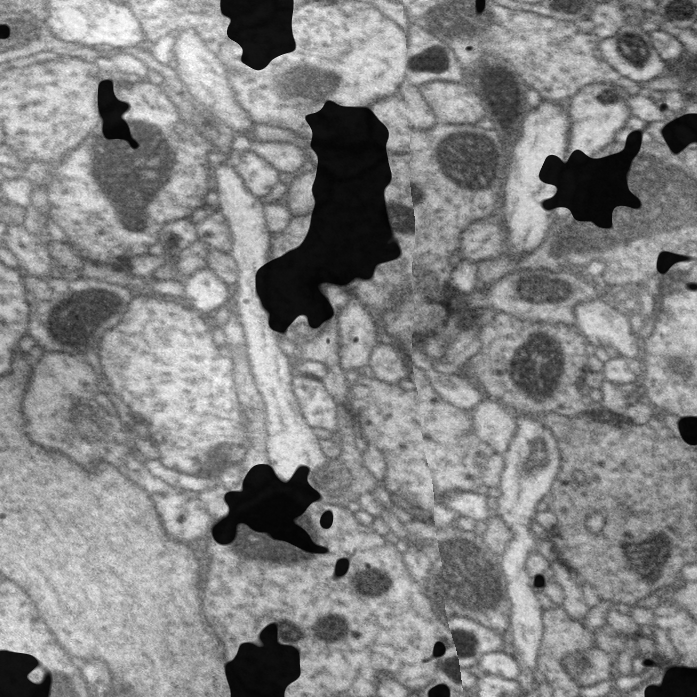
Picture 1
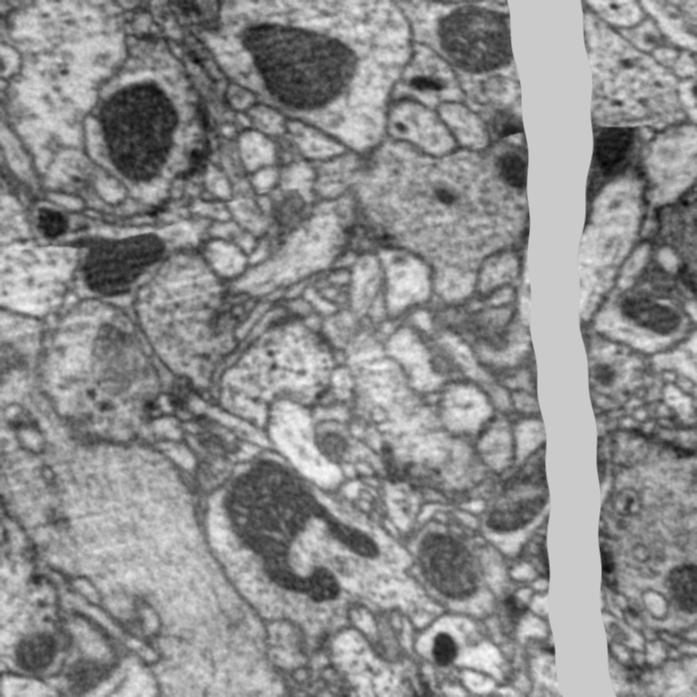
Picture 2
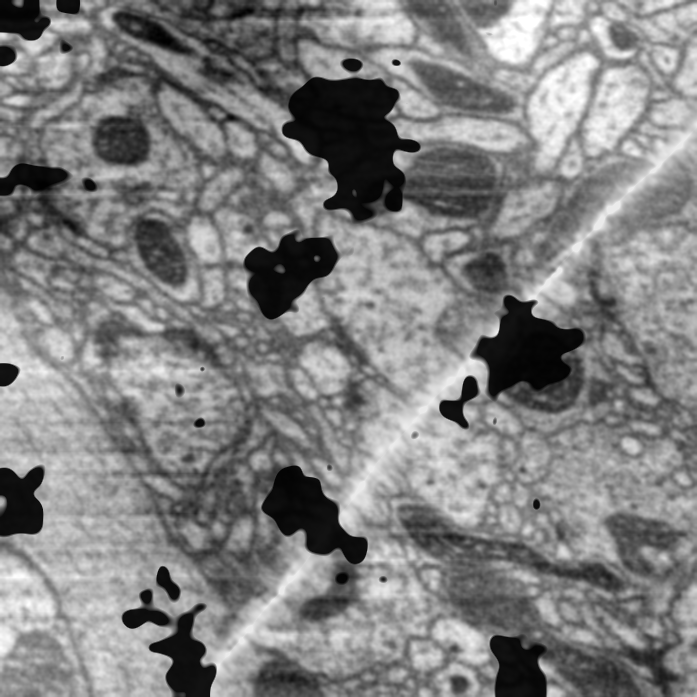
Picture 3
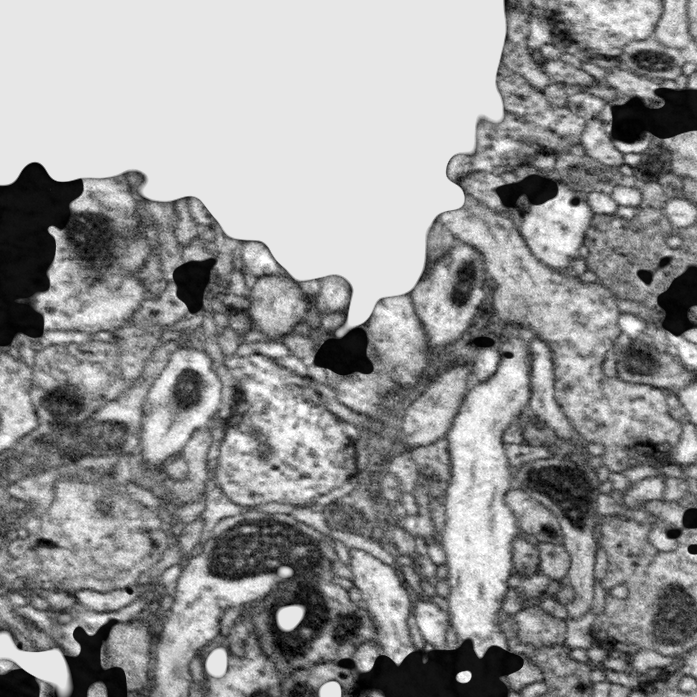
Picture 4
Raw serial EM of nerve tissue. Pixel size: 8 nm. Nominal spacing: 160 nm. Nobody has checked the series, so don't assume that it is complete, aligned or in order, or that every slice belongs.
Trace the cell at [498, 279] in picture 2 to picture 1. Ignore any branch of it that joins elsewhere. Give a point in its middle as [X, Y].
[486, 239]

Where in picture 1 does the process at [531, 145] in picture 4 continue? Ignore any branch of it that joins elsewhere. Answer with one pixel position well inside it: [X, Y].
[552, 55]

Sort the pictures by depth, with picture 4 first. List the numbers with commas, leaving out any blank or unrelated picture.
4, 2, 1, 3

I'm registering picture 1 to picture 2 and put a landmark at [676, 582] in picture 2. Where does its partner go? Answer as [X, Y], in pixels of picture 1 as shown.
[639, 560]

